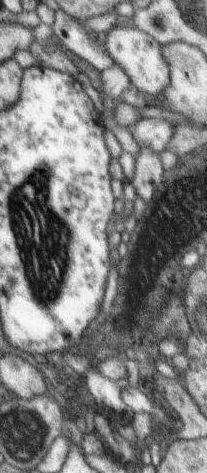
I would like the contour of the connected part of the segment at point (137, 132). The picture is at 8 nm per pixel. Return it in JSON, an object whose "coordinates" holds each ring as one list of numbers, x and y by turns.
{"coordinates":[[146,118,136,122,132,131,132,139,139,148,146,148,155,154,166,147,166,143,173,134,174,125,159,118]]}

